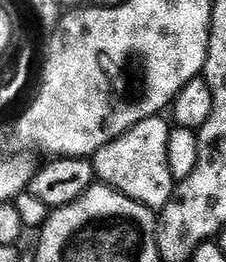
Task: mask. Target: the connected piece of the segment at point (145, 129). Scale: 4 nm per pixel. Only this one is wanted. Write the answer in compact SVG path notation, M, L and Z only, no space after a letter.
M163 117L147 118L138 123L133 130L127 130L122 136L118 136L110 144L106 144L94 156L97 179L105 186L112 186L118 192L138 200L143 206L157 212L163 210L164 205L171 202L174 197L174 179L168 163L168 135L170 126Z

